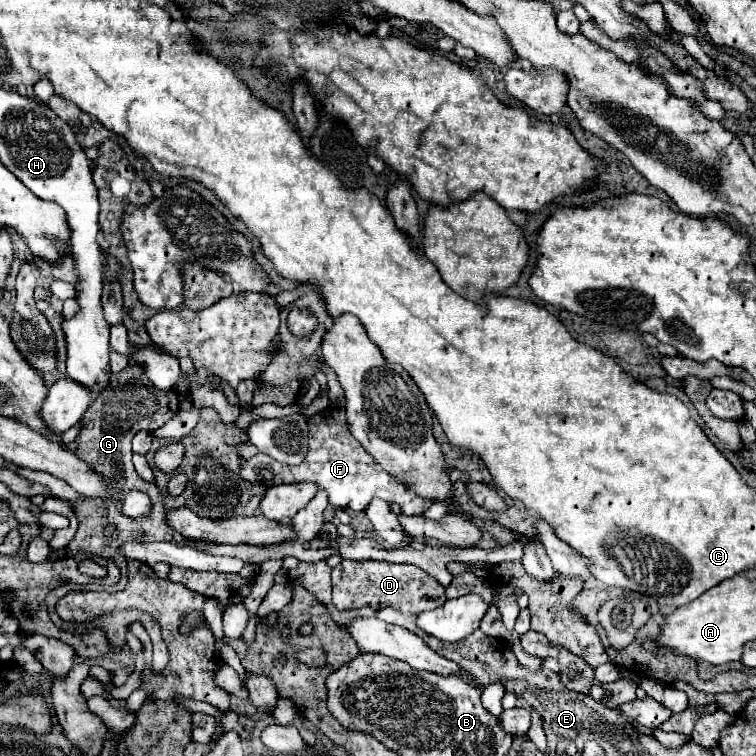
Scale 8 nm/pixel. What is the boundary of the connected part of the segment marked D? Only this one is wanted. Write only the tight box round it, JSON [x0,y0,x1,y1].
[333,560,447,614]

